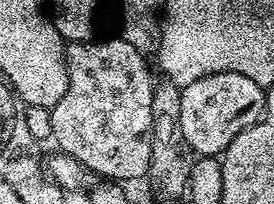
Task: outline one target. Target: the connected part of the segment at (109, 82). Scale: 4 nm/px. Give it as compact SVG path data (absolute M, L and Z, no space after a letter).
M114 38L114 40L99 40L100 39L96 42L73 42L66 47L65 65L69 67L69 81L67 82L67 94L63 94L63 98L59 98L59 102L51 110L52 139L54 141L57 140L56 147L60 149L60 151L66 152L71 158L78 160L90 173L98 172L101 178L119 178L115 176L129 176L132 174L133 151L135 151L136 148L141 148L141 150L148 149L149 131L153 129L151 102L153 101L155 80L149 77L149 68L145 65L146 57L139 50L135 50L135 46L131 46L131 42L120 38Z

